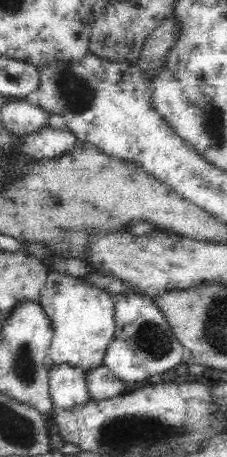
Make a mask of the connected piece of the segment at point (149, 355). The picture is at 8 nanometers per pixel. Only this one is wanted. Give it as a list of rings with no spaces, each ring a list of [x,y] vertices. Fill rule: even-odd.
[[[137,293],[113,295],[115,337],[107,346],[102,364],[127,385],[147,381],[157,373],[165,373],[179,365],[186,356],[184,347],[153,299]]]

